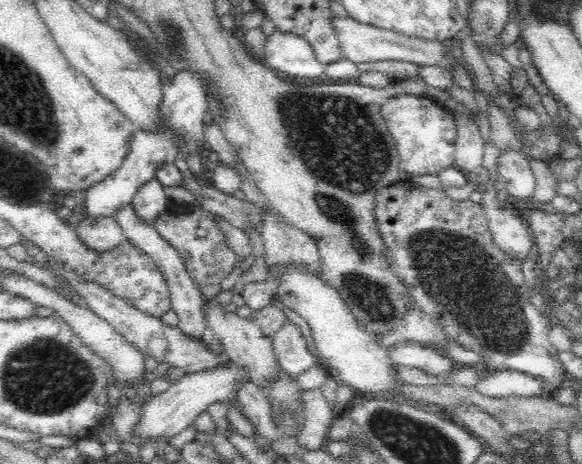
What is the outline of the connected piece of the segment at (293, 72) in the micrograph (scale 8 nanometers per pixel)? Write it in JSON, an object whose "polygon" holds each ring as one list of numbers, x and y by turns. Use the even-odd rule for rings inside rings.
{"polygon":[[275,30,267,38,264,50,268,67,291,80,319,77,326,67,317,61,311,44,294,33]]}

